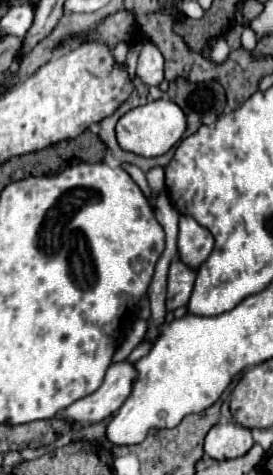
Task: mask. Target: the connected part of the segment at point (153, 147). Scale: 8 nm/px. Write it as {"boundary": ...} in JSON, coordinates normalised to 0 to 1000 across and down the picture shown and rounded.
{"boundary":[[[586,206],[586,211],[564,211],[549,219],[505,223],[505,227],[462,236],[425,261],[432,303],[454,316],[491,320],[491,324],[527,328],[527,333],[564,333],[564,328],[608,324],[637,303],[652,303],[667,295],[674,278],[681,278],[681,240],[623,206]]]}

